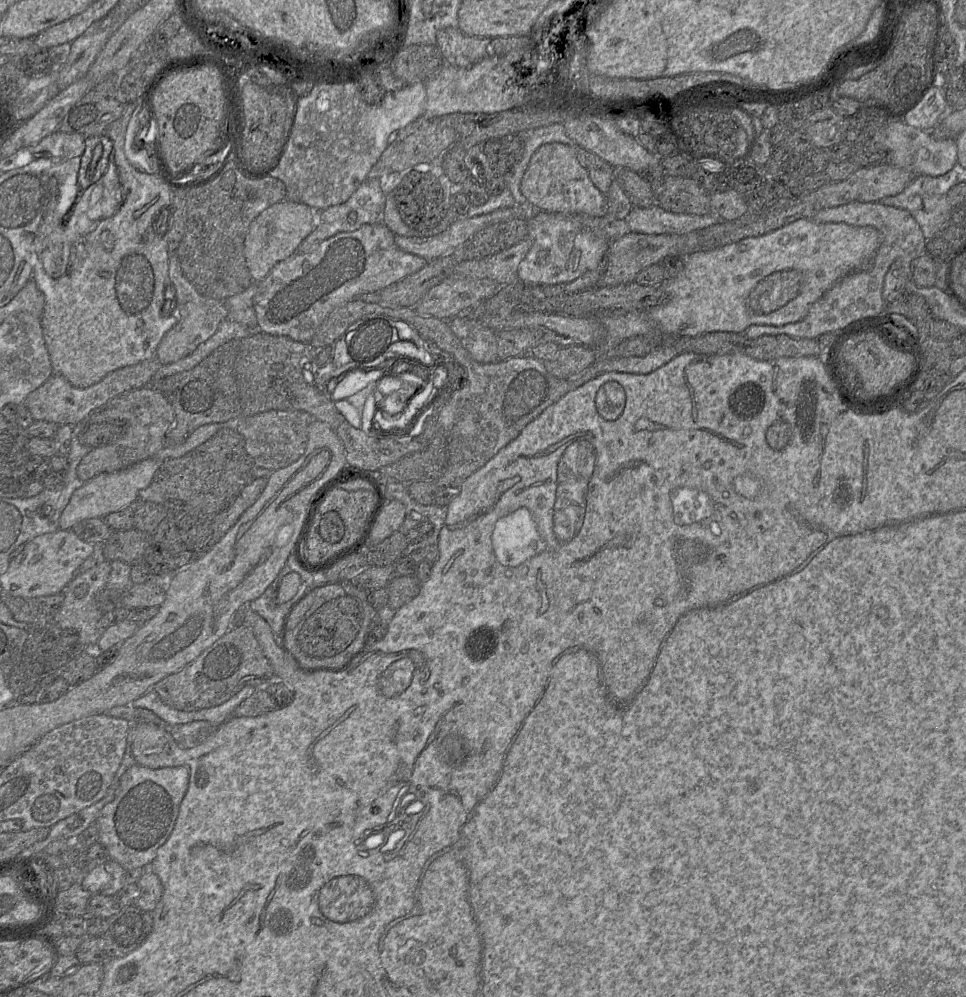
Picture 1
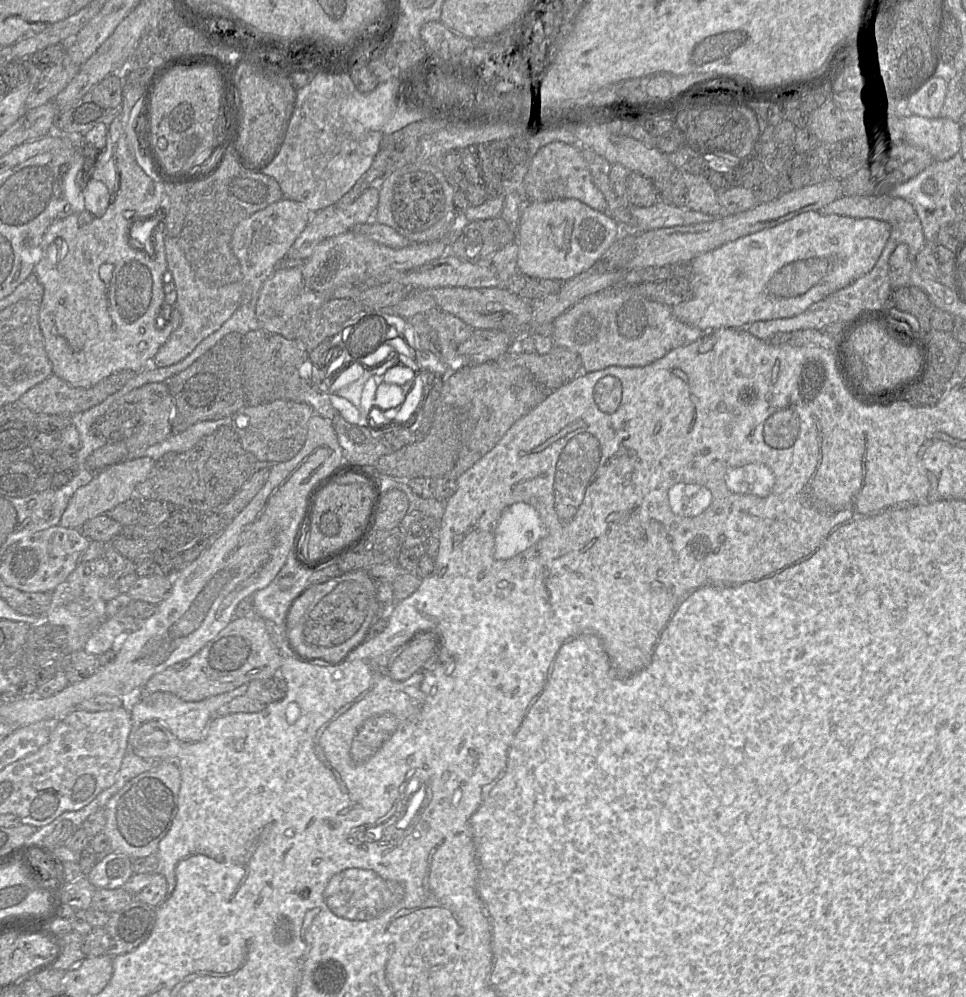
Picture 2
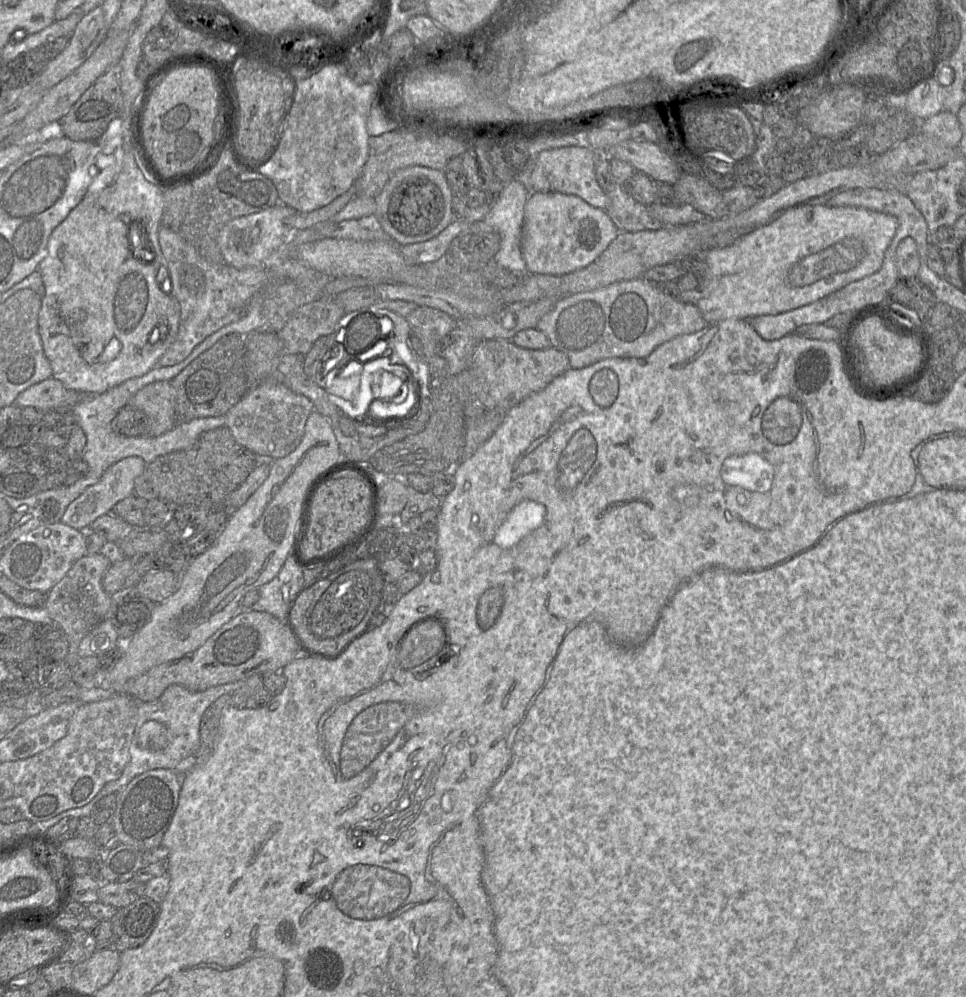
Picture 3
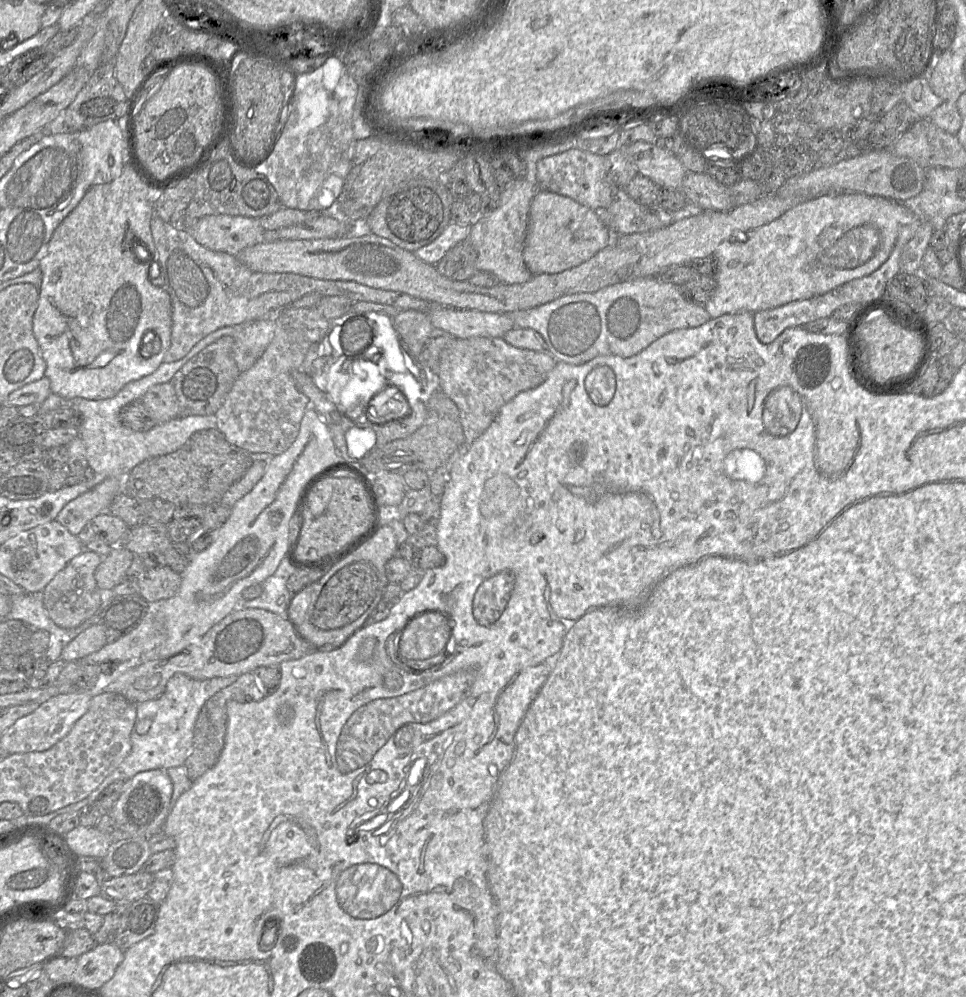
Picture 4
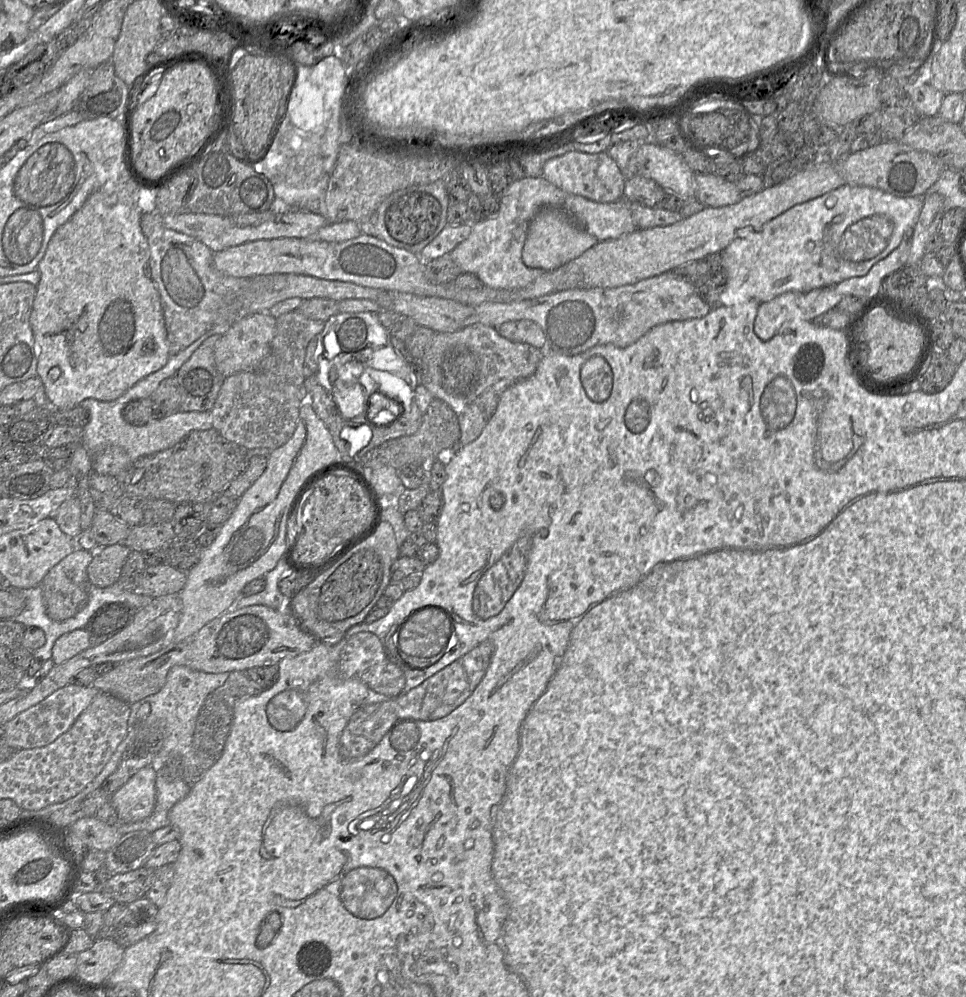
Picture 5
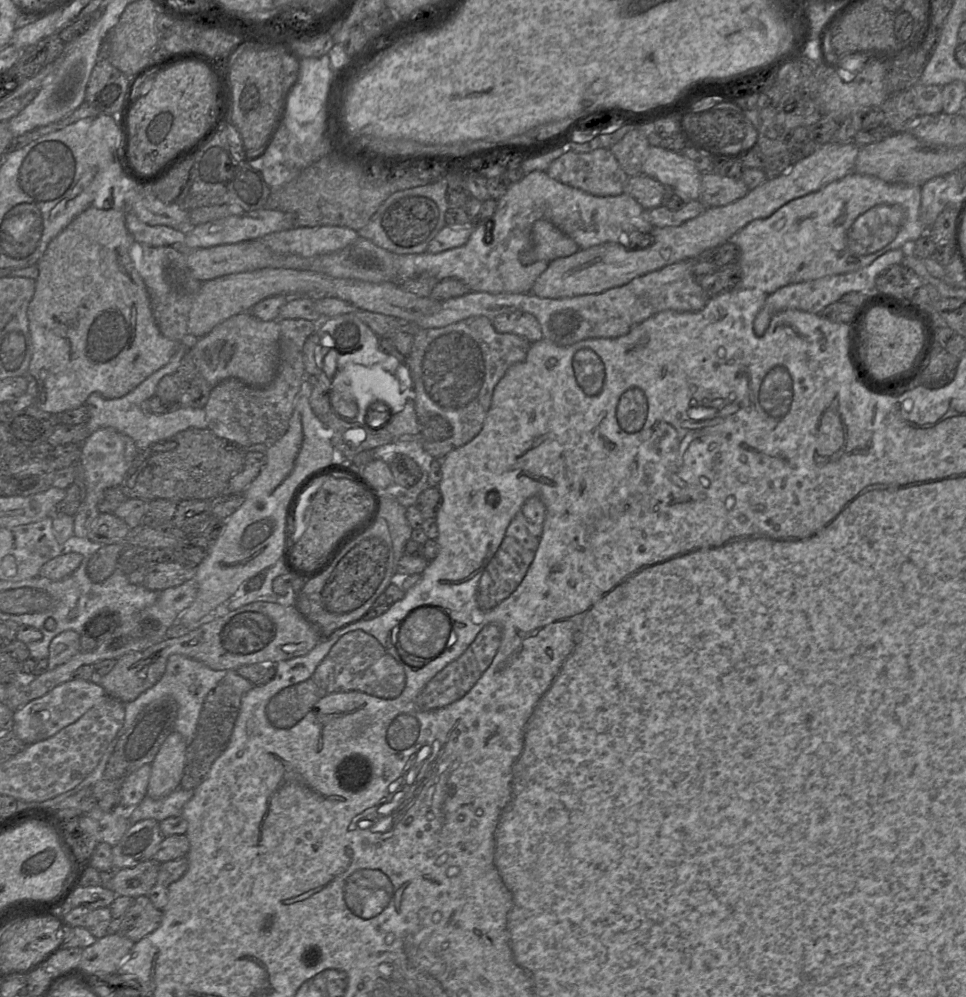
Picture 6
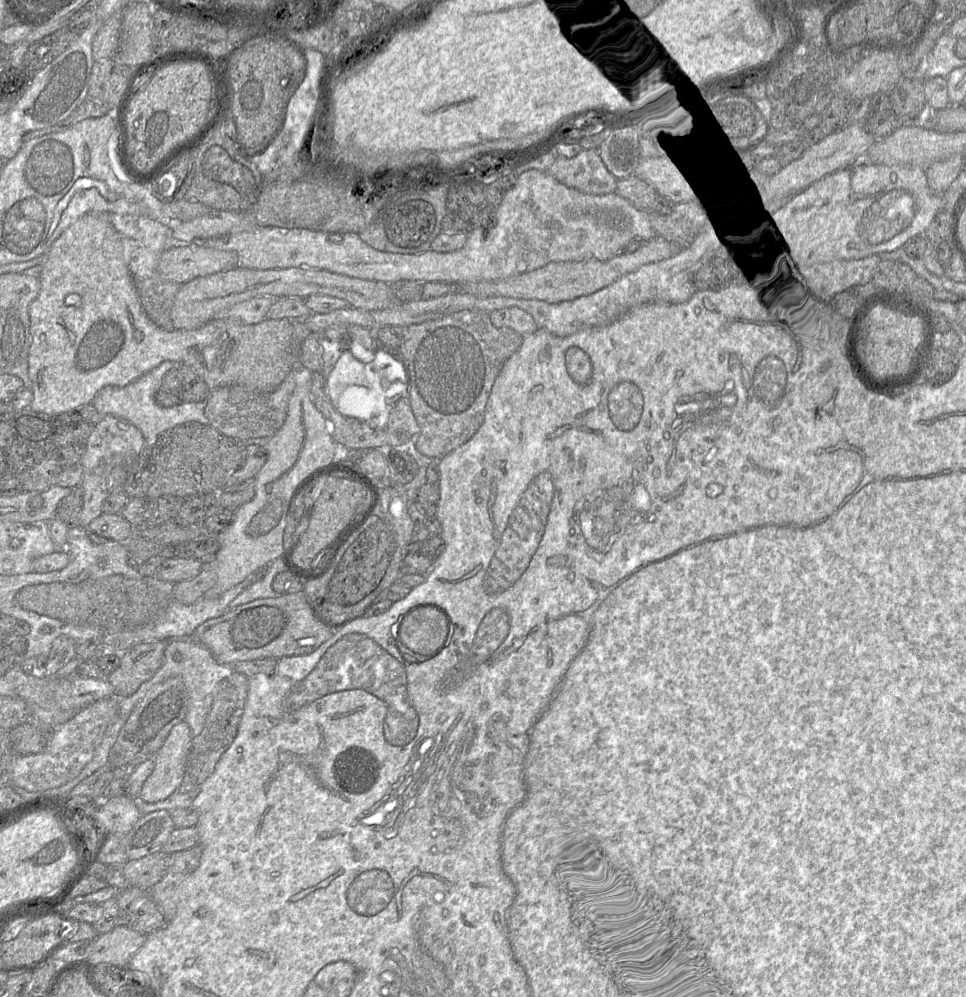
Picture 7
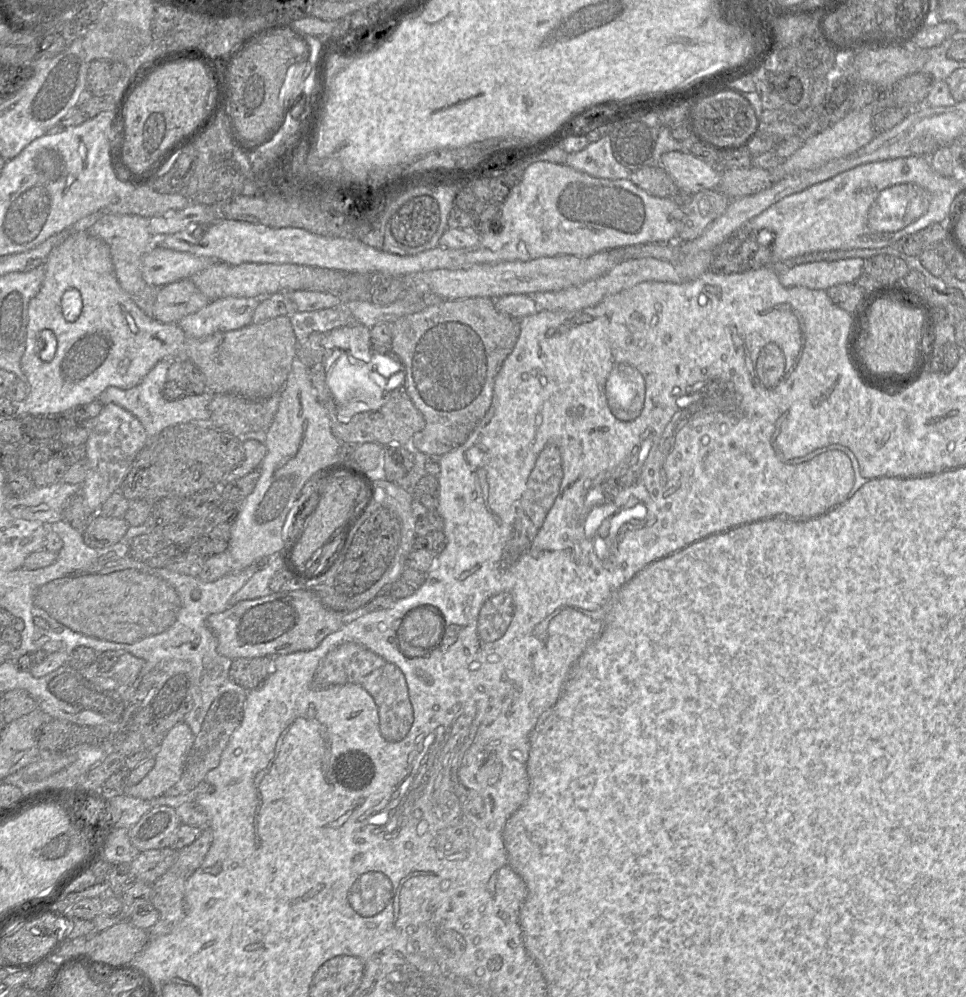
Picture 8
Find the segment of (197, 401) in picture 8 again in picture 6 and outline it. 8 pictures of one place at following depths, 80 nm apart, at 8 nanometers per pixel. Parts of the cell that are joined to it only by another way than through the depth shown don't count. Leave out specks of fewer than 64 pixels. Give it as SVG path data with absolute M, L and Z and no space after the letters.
M189 334L188 339L182 339L179 341L181 343L181 347L170 358L169 362L148 376L126 395L116 399L108 399L99 393L92 393L84 404L84 406L89 410L89 419L86 423L89 431L92 433L100 428L113 428L116 431L132 438L138 450L143 450L158 440L173 436L188 428L208 428L204 408L185 408L176 406L162 414L152 414L142 410L142 403L155 395L160 379L165 375L176 373L182 358L193 347L199 338L200 337L195 337Z

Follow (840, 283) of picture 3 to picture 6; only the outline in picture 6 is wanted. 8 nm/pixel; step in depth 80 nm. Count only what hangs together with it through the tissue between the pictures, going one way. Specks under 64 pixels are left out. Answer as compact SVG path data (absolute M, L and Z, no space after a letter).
M853 171L839 180L827 184L816 192L812 192L786 203L768 218L753 220L729 239L728 242L732 242L739 251L737 262L741 269L741 279L737 284L736 289L757 290L769 295L779 288L787 286L789 284L795 284L819 279L825 276L843 274L859 270L869 265L873 260L889 250L907 248L910 243L917 240L927 231L920 220L920 204L921 186L888 183L878 177L860 174Z

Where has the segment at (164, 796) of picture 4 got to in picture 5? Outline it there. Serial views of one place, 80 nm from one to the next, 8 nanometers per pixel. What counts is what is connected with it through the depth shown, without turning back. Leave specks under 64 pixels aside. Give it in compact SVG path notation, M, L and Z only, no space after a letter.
M146 766L138 770L111 796L110 801L119 820L138 822L152 814L156 803L156 776L156 769Z

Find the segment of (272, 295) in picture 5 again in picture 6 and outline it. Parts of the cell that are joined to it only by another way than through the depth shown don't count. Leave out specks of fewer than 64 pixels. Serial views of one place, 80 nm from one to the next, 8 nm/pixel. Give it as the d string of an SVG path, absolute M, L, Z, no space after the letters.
M125 214L125 226L134 239L131 258L147 288L157 327L165 337L171 340L181 341L182 339L188 339L188 317L202 282L193 277L187 266L187 257L191 249L186 245L185 232L165 225L148 225L133 214Z

